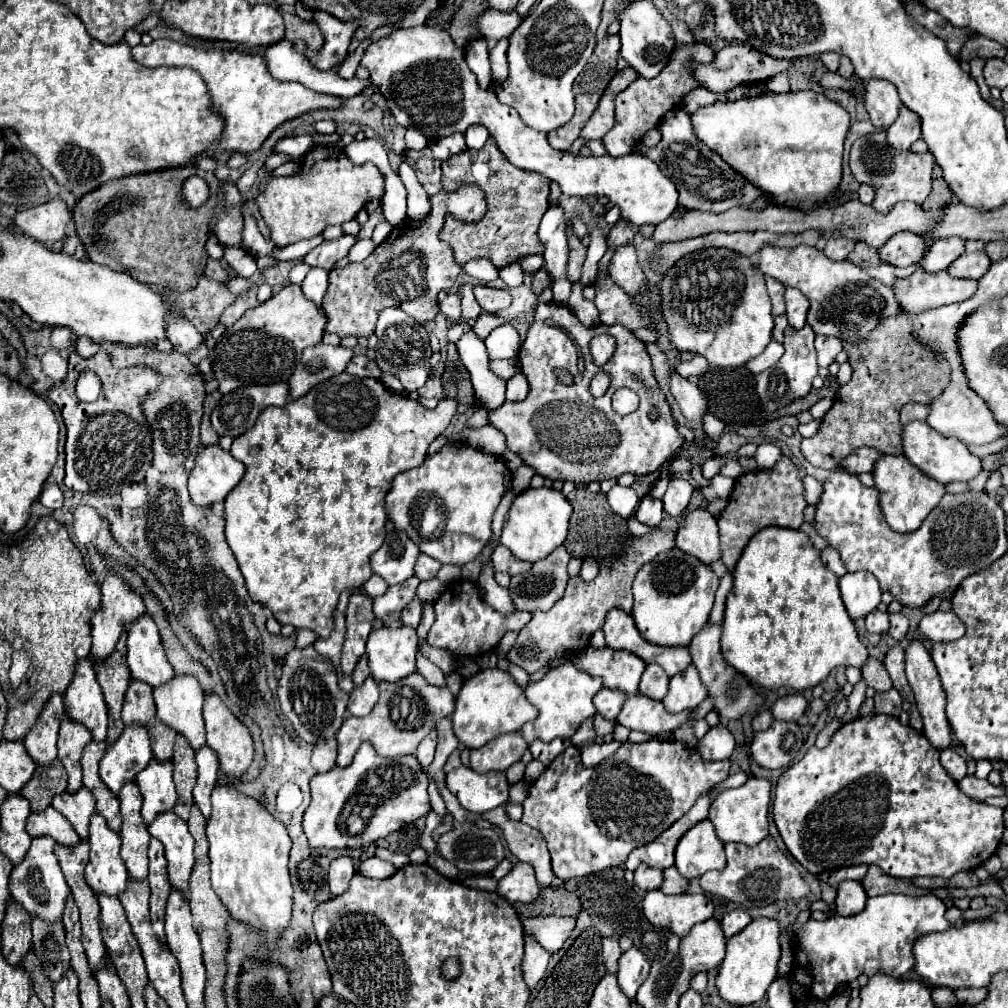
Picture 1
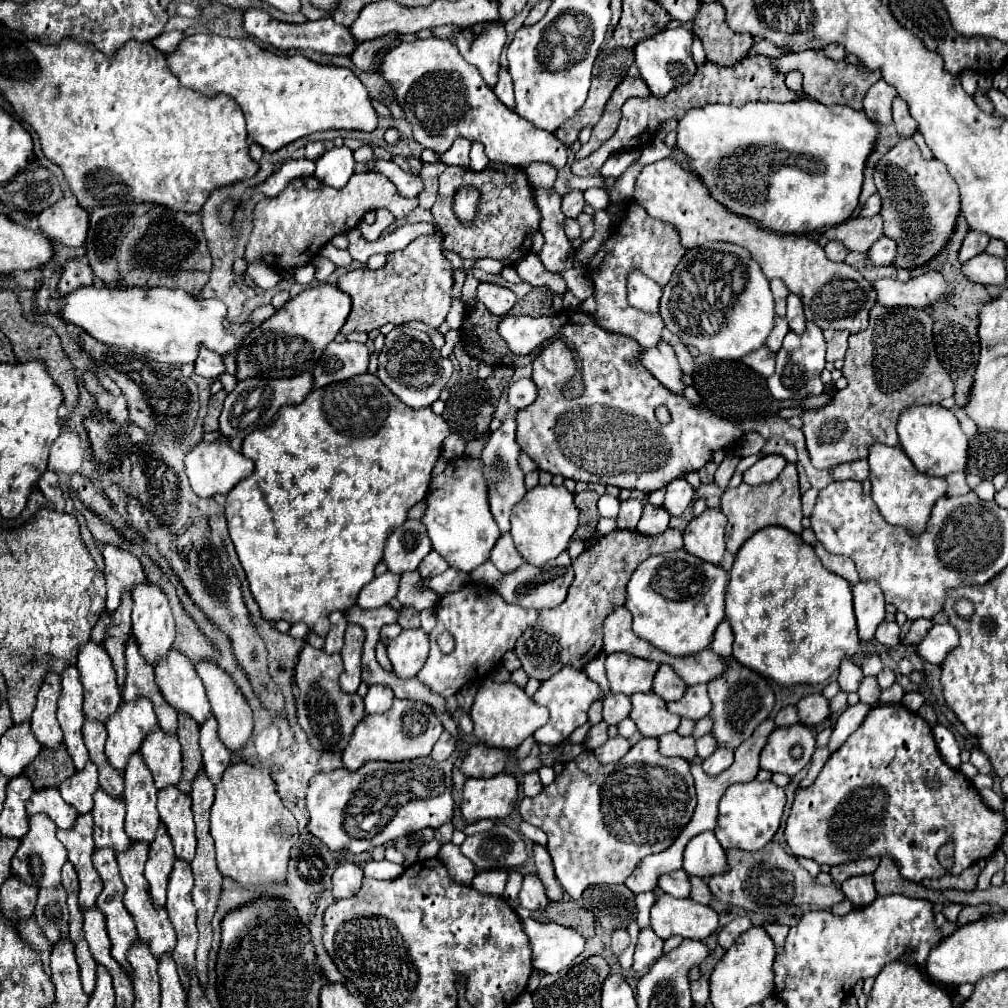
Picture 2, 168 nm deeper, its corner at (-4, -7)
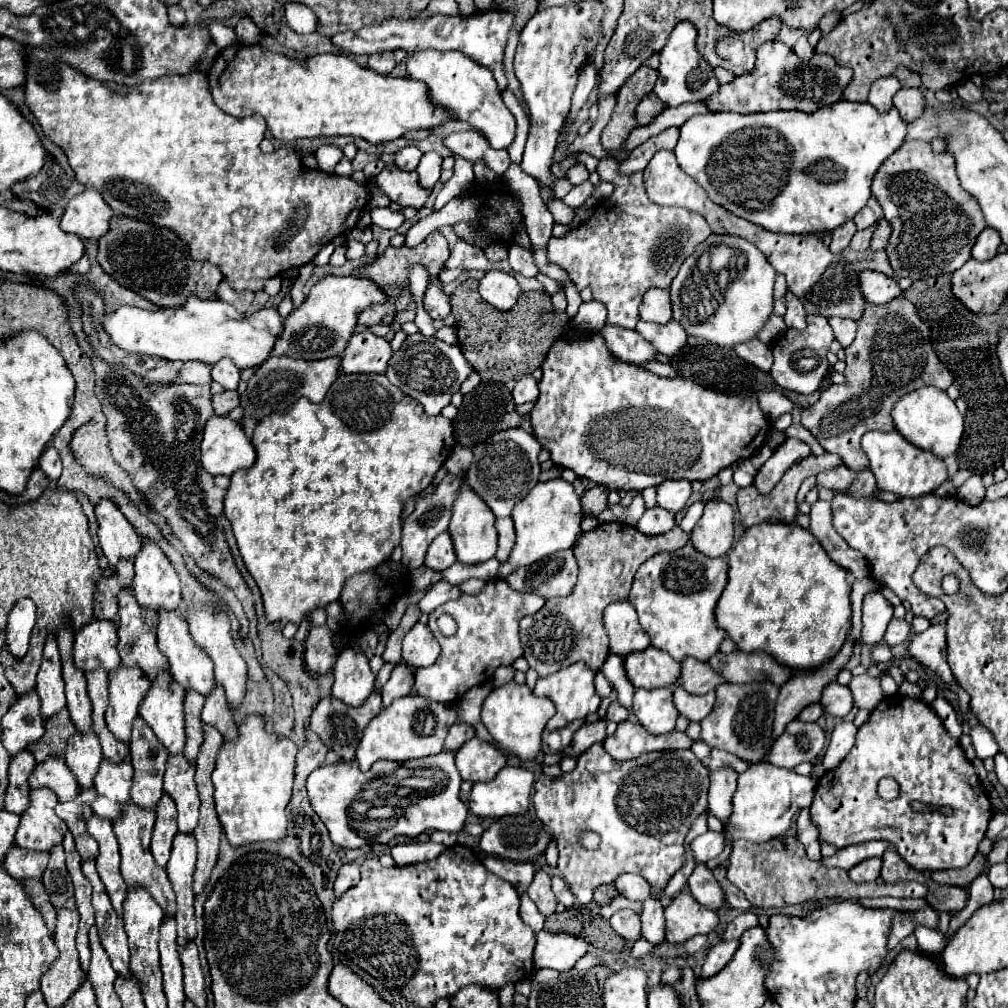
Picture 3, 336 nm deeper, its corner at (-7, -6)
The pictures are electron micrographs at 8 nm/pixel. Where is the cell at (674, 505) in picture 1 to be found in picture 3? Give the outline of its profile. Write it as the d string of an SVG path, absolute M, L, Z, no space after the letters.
M666 480L656 488L656 504L664 510L680 512L692 494L688 480Z

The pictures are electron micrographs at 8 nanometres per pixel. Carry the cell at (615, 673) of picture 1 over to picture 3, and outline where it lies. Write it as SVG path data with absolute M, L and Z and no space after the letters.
M654 646L626 656L626 674L634 688L654 690L662 686L672 686L678 682L680 668L680 662Z

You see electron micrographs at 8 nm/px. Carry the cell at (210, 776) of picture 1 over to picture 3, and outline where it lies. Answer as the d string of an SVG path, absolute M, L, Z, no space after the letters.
M214 684L212 694L204 698L202 720L216 726L222 732L224 740L234 740L238 736L238 728L232 718L232 710L230 704L226 702L226 692L222 690L222 686Z

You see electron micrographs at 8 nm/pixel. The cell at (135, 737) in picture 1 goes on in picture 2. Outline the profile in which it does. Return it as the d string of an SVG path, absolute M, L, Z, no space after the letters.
M143 697L135 703L121 703L107 721L109 737L105 745L105 755L111 767L123 773L127 767L127 759L141 749L145 735L155 731L155 727L157 715L149 699Z

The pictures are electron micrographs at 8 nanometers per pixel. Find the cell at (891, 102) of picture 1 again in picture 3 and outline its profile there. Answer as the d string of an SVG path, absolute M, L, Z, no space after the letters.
M896 76L878 78L870 88L868 102L874 104L874 108L878 108L880 112L888 112L892 108L892 96L896 94L898 88L900 88L900 82Z

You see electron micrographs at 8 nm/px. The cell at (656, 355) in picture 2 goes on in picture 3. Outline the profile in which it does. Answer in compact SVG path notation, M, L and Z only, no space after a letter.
M604 326L600 330L608 350L622 362L642 364L656 358L656 350L636 330L622 330L620 326Z

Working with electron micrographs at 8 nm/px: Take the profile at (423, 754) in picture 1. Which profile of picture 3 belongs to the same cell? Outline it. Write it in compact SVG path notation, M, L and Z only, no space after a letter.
M456 722L450 730L448 730L448 738L446 738L446 750L450 752L456 752L466 740L474 738L476 736L476 730L470 726L470 724L464 724L464 722Z

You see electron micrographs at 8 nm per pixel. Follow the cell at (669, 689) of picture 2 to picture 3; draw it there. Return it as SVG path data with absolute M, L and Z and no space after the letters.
M686 658L682 662L682 676L676 686L682 686L690 694L706 694L718 684L726 684L726 680L718 676L708 662L700 662L696 658Z

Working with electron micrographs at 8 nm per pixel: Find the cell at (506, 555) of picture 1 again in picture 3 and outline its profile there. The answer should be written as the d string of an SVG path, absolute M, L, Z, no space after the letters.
M512 518L496 520L496 530L498 530L498 552L496 552L496 558L500 562L504 562L510 556L510 548L514 546L514 540L516 540Z

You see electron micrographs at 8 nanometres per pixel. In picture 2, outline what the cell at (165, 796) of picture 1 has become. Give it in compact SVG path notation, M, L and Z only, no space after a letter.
M159 727L141 745L143 761L155 779L157 791L177 787L181 779L181 745L177 735L165 735Z

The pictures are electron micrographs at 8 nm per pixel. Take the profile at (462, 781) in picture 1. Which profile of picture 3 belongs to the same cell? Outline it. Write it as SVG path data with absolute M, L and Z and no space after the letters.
M504 766L494 780L478 782L470 794L470 810L482 818L524 814L530 808L534 774L520 766Z

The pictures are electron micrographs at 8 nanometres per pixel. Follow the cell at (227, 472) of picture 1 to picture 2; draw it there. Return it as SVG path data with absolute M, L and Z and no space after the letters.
M203 441L197 443L197 447L191 453L187 453L185 465L187 465L187 477L189 477L193 491L203 499L209 499L217 493L227 495L239 481L247 479L253 473L253 461L251 459L243 457L241 453L233 451L227 443L219 443L219 441L213 441L209 445Z

